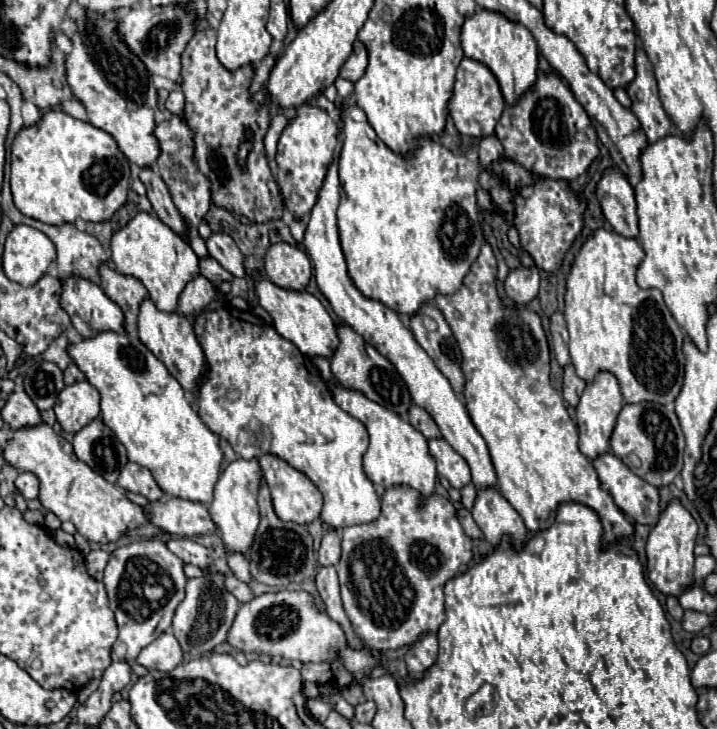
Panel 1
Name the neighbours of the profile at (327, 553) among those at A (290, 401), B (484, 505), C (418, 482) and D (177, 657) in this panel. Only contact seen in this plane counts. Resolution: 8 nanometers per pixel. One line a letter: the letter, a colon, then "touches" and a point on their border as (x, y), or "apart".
A: touches (332, 528)
B: apart
C: apart
D: apart

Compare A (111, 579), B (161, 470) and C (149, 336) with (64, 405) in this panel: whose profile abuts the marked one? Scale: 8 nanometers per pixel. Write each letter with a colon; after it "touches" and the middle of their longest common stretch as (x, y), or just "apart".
A: apart
B: touches (97, 392)
C: apart

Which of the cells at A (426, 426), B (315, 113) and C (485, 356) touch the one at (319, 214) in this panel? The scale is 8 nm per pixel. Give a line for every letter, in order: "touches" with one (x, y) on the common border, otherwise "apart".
A: touches (431, 417)
B: touches (321, 185)
C: touches (482, 437)

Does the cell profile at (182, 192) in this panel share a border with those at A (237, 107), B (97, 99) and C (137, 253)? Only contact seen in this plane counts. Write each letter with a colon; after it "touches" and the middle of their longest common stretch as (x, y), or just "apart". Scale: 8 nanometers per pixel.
A: touches (193, 157)
B: touches (157, 144)
C: touches (191, 246)

